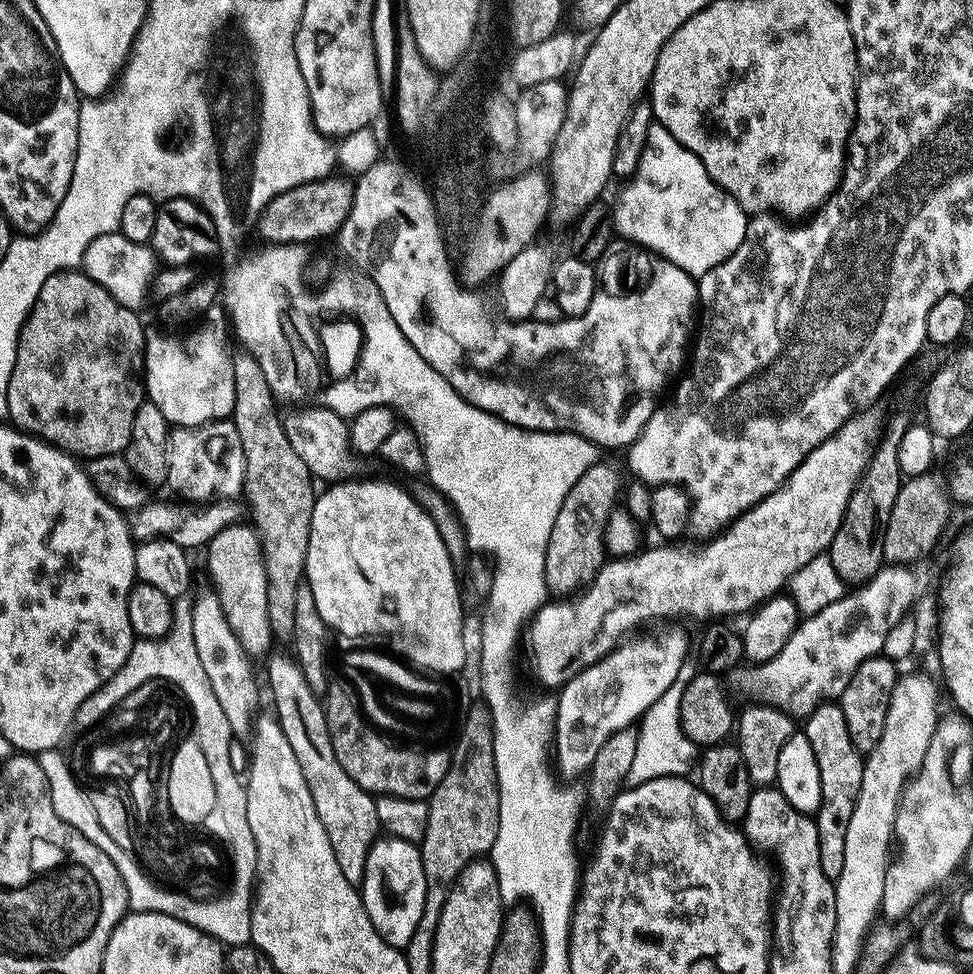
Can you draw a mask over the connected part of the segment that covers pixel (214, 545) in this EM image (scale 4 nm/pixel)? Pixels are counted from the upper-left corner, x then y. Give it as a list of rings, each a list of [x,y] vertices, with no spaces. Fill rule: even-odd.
[[[244,522],[231,524],[214,534],[206,546],[207,552],[211,587],[220,600],[226,622],[230,622],[230,630],[234,630],[234,638],[238,638],[242,650],[250,658],[267,657],[273,651],[274,641],[270,618],[266,618],[266,566],[256,529]]]

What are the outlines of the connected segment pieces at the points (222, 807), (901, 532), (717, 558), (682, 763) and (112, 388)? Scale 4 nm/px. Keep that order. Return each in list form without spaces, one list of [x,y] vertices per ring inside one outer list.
[[[180,598],[175,601],[172,628],[168,633],[159,640],[137,639],[133,643],[126,662],[116,671],[114,678],[110,678],[93,696],[82,702],[82,706],[76,711],[75,727],[91,729],[105,719],[118,702],[122,702],[132,695],[134,690],[138,690],[138,686],[146,686],[146,682],[151,680],[165,680],[178,686],[182,698],[186,698],[184,740],[192,740],[194,746],[202,750],[207,769],[210,770],[211,781],[214,782],[214,808],[210,817],[210,825],[212,824],[210,832],[223,845],[230,857],[230,887],[213,899],[189,903],[186,894],[177,892],[149,876],[131,852],[122,850],[118,842],[114,842],[114,838],[106,834],[102,822],[98,822],[98,814],[94,814],[90,798],[80,786],[69,757],[67,760],[66,757],[59,756],[59,751],[56,750],[42,752],[38,756],[44,776],[48,779],[54,810],[58,810],[58,814],[66,823],[74,826],[86,838],[90,838],[90,842],[94,842],[94,846],[102,849],[112,859],[114,866],[118,866],[118,874],[122,874],[126,882],[128,907],[131,911],[161,912],[173,916],[202,930],[208,936],[213,936],[225,946],[249,943],[252,938],[251,906],[256,878],[254,834],[250,834],[250,822],[246,818],[245,785],[230,766],[230,744],[234,739],[230,722],[226,722],[226,714],[222,714],[222,706],[218,706],[218,698],[214,698],[214,690],[210,690],[206,670],[202,670],[202,662],[198,662],[198,650],[194,646],[192,629],[192,604],[187,599]]]
[[[933,474],[923,476],[913,476],[905,479],[898,490],[898,498],[894,498],[894,510],[890,510],[890,518],[886,522],[884,531],[884,541],[882,550],[884,551],[884,564],[888,566],[916,566],[923,556],[928,556],[936,548],[936,543],[940,540],[940,535],[944,532],[944,527],[948,524],[948,504],[950,496],[940,485],[940,480]]]
[[[860,410],[855,416],[845,422],[845,424],[836,431],[832,437],[826,442],[822,442],[802,461],[797,468],[792,471],[788,479],[781,484],[778,490],[774,490],[762,502],[758,502],[749,512],[743,514],[737,519],[733,520],[723,532],[719,533],[715,538],[709,539],[705,548],[696,548],[693,552],[687,552],[686,549],[680,548],[648,548],[637,551],[635,556],[627,558],[612,558],[600,565],[600,571],[597,572],[596,577],[591,584],[587,585],[586,590],[579,593],[577,604],[568,604],[572,602],[548,602],[544,607],[539,608],[535,616],[530,621],[530,632],[532,628],[532,660],[536,663],[536,676],[544,684],[549,684],[553,690],[559,689],[561,686],[573,680],[576,675],[583,672],[584,669],[596,664],[608,652],[615,648],[625,639],[624,632],[628,632],[631,628],[639,626],[643,620],[652,620],[655,616],[712,616],[708,618],[732,618],[735,612],[744,612],[748,614],[757,606],[764,603],[765,600],[772,599],[789,583],[792,576],[806,566],[815,556],[823,556],[827,553],[829,546],[832,545],[834,534],[838,534],[838,526],[842,522],[842,518],[846,514],[846,506],[852,497],[852,491],[855,490],[857,484],[860,483],[860,477],[863,476],[868,464],[872,460],[872,454],[876,451],[877,444],[882,439],[882,427],[880,428],[880,420],[875,416],[875,411]]]
[[[671,682],[666,693],[658,698],[654,705],[647,708],[640,722],[636,744],[636,757],[631,770],[633,777],[645,777],[647,780],[664,776],[685,776],[691,773],[696,764],[697,745],[686,738],[681,729],[680,708],[683,688]]]
[[[69,270],[67,272],[56,272],[50,278],[46,278],[46,286],[38,294],[32,309],[28,311],[28,316],[24,320],[24,325],[20,331],[20,341],[16,347],[16,361],[14,370],[10,374],[8,383],[8,415],[7,419],[15,427],[40,437],[48,444],[53,444],[55,448],[60,448],[77,458],[91,458],[93,456],[115,456],[123,453],[128,447],[130,430],[134,426],[134,414],[138,414],[138,406],[145,403],[146,384],[142,377],[144,370],[144,349],[146,347],[146,335],[144,328],[140,325],[140,320],[133,309],[122,306],[98,282],[94,282],[89,276],[84,275],[80,270]]]

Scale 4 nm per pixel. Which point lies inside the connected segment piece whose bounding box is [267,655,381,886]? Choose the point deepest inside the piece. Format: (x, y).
(348, 814)

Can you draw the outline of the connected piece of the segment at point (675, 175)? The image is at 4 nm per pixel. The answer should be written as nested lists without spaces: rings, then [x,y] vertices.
[[[653,122],[648,128],[648,145],[642,154],[642,158],[638,162],[636,172],[633,176],[627,177],[624,189],[620,192],[620,197],[616,200],[616,208],[611,209],[612,223],[615,231],[620,232],[625,241],[638,244],[642,248],[648,249],[649,252],[655,252],[661,256],[663,260],[669,260],[674,266],[678,266],[682,270],[686,270],[694,278],[706,275],[710,270],[714,270],[714,266],[718,266],[722,262],[726,262],[726,258],[730,258],[730,254],[734,254],[734,250],[738,250],[738,246],[742,246],[744,235],[748,233],[749,217],[741,210],[740,204],[728,192],[723,192],[720,187],[710,178],[710,174],[706,174],[706,166],[702,166],[699,158],[690,150],[686,150],[686,146],[682,146],[674,138],[674,134],[670,134],[670,130],[666,130],[662,125]]]

